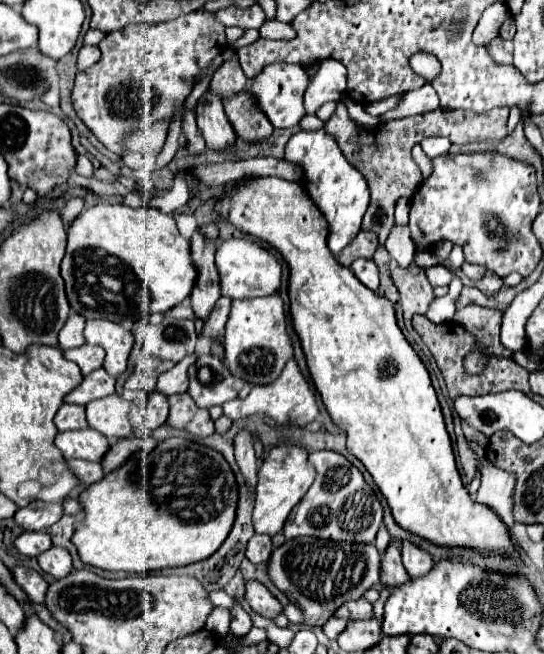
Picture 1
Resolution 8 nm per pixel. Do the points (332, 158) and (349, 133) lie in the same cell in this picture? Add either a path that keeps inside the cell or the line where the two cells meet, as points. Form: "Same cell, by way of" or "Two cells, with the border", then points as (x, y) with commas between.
Two cells, with the border (324, 128), (328, 136), (335, 138), (336, 144), (343, 152), (345, 159), (356, 170), (359, 170), (359, 173), (362, 173), (366, 180)

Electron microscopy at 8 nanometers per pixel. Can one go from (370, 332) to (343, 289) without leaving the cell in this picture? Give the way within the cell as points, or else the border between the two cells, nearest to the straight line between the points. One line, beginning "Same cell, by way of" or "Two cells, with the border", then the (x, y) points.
Same cell, by way of (360, 311)

